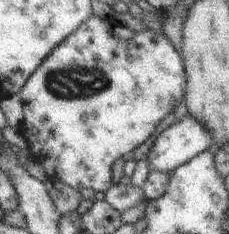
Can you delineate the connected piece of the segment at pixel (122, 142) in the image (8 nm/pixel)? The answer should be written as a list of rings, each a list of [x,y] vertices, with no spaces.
[[[92,16],[88,21],[82,23],[75,32],[72,32],[72,35],[64,39],[60,45],[56,45],[50,51],[50,55],[44,59],[40,67],[36,68],[36,71],[33,71],[22,86],[18,97],[20,97],[23,107],[23,126],[26,131],[23,136],[27,140],[28,149],[33,159],[43,164],[43,167],[50,172],[52,179],[59,179],[62,183],[77,190],[88,187],[88,189],[93,189],[95,192],[105,192],[114,185],[114,179],[111,176],[111,167],[114,161],[120,159],[125,153],[134,151],[142,143],[146,143],[150,139],[150,135],[157,131],[156,127],[160,125],[160,121],[170,115],[172,111],[174,112],[174,107],[185,97],[186,85],[187,75],[181,52],[172,45],[165,35],[150,28],[136,32],[124,27],[117,21],[100,21],[98,17]]]

